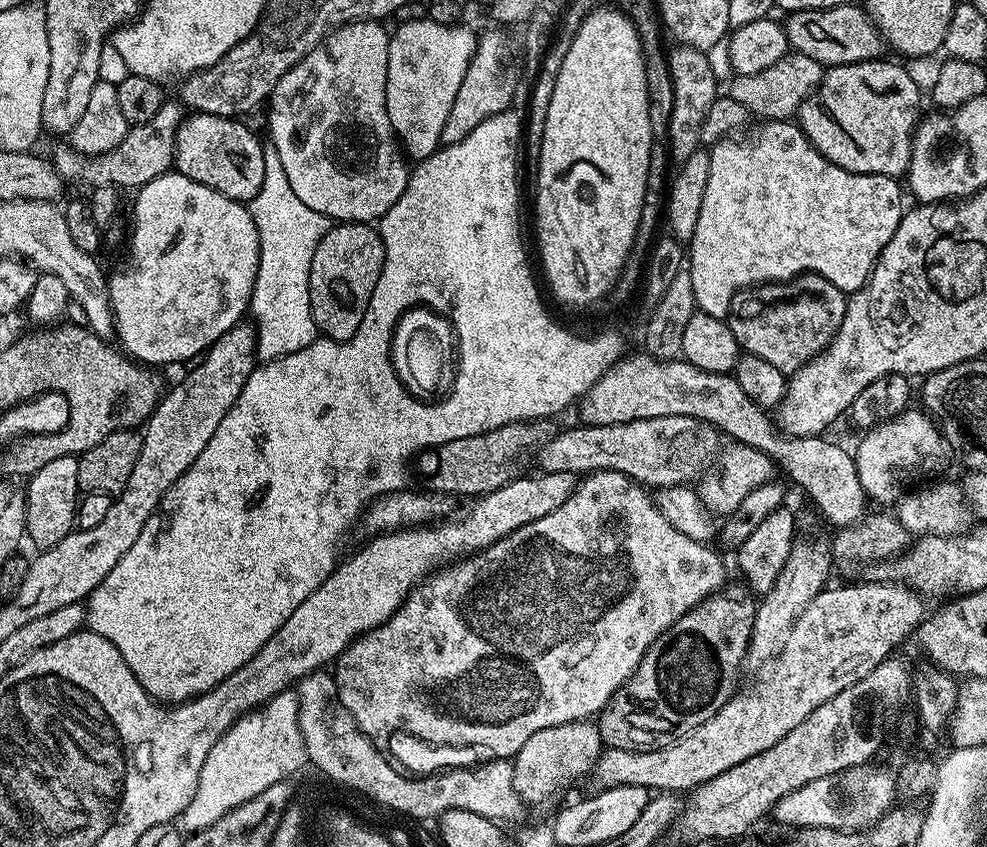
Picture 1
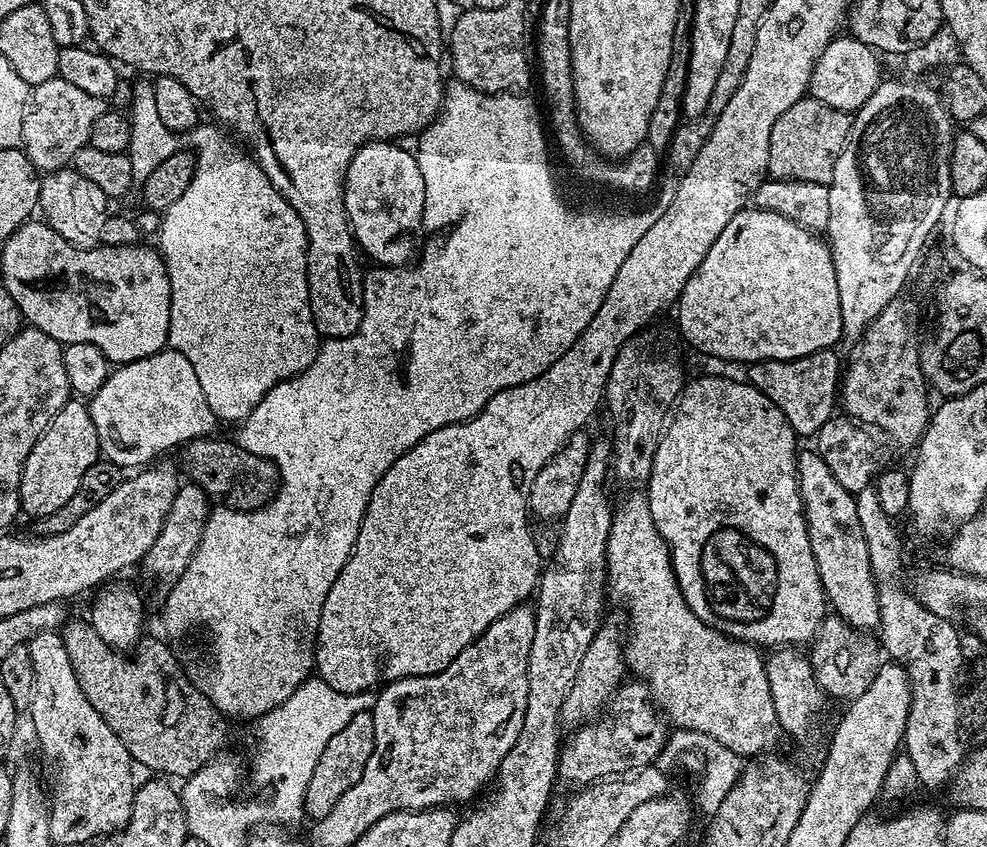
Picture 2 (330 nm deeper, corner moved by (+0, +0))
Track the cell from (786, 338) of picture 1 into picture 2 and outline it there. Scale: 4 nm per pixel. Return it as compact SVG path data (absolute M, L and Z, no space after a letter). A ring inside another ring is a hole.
M827 348L814 354L806 354L806 358L793 360L760 360L747 369L746 379L753 384L786 418L797 437L815 437L822 426L837 411L838 393L842 383L842 360L836 357L833 349Z

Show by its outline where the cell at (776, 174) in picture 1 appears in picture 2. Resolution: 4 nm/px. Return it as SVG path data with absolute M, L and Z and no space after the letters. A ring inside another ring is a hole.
M745 206L741 212L730 218L726 230L718 234L714 246L710 246L710 254L702 258L702 266L686 282L678 303L675 305L676 324L684 335L684 340L692 348L705 352L708 356L717 356L720 360L737 360L743 366L757 364L760 360L793 360L794 358L806 358L806 354L821 352L827 348L835 349L836 343L841 343L844 335L842 326L842 302L838 300L838 278L832 261L832 250L827 239L823 235L815 236L811 227L799 224L797 220L786 218L777 212L771 212L759 206Z

